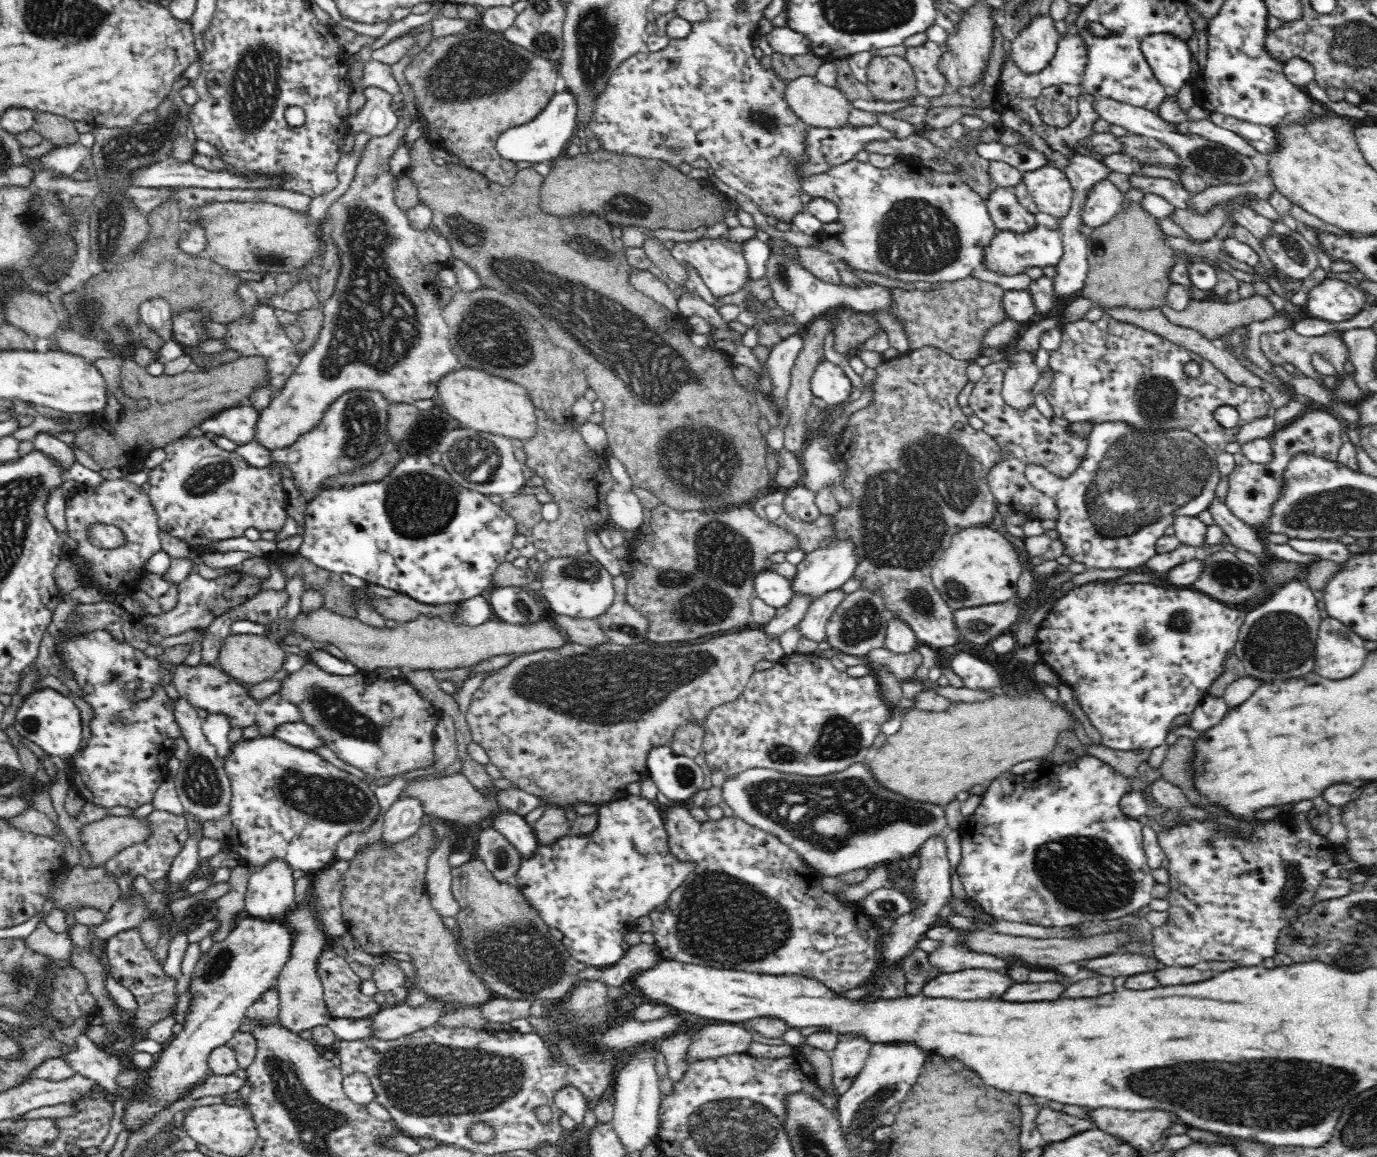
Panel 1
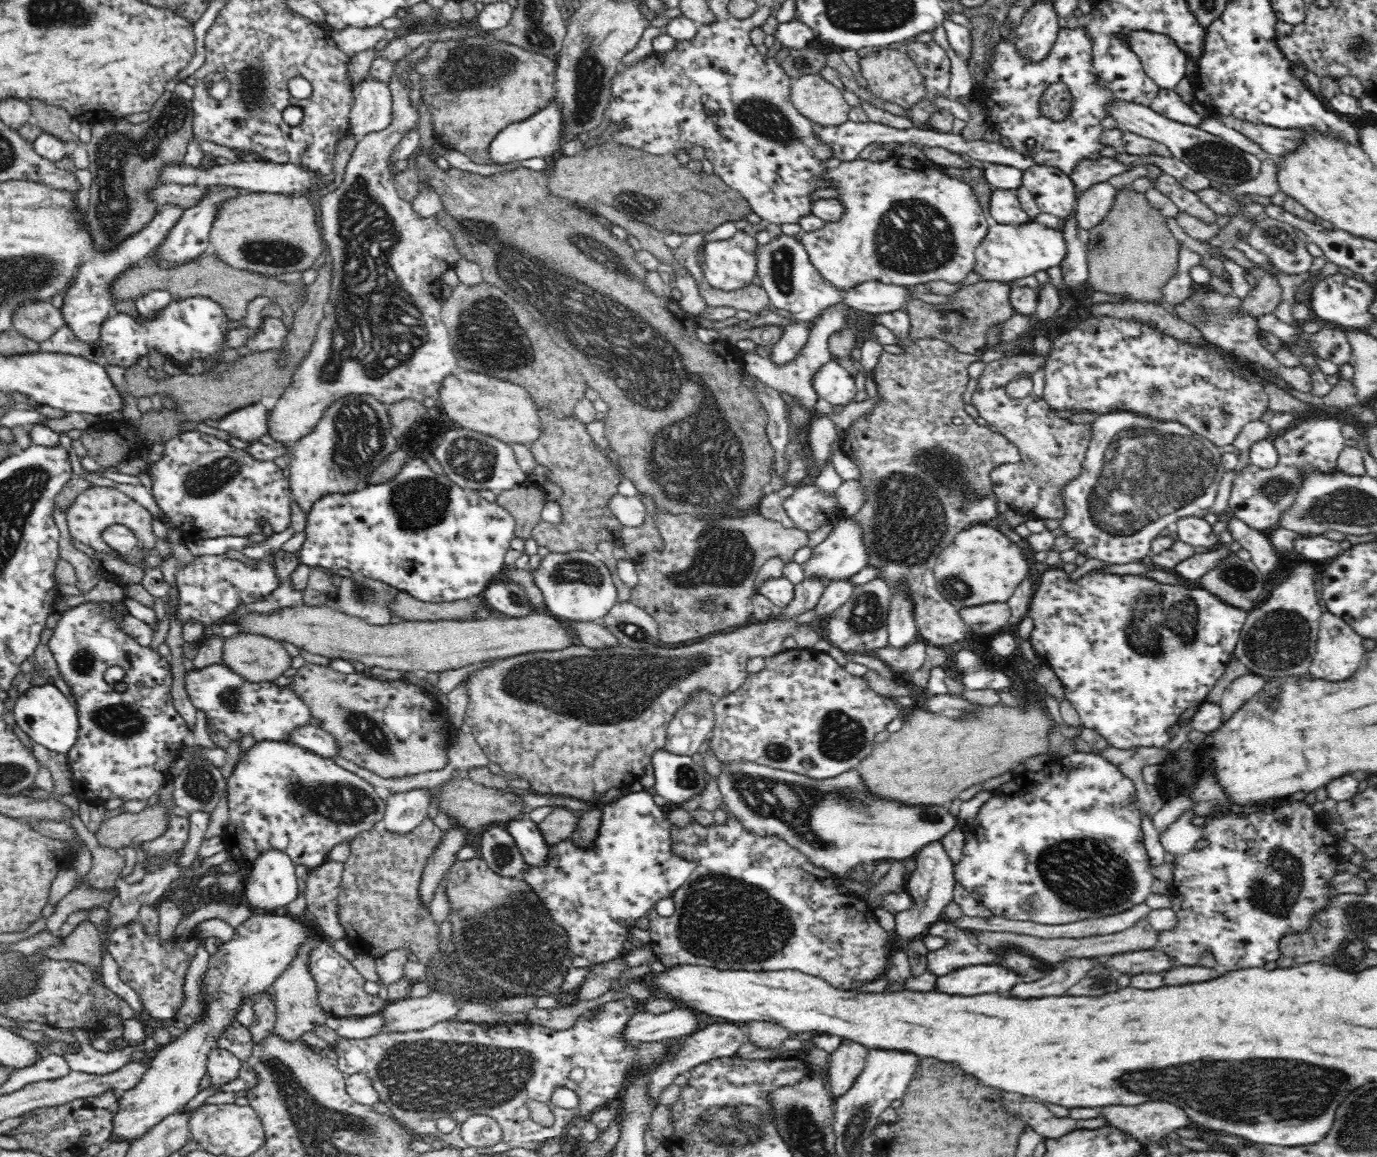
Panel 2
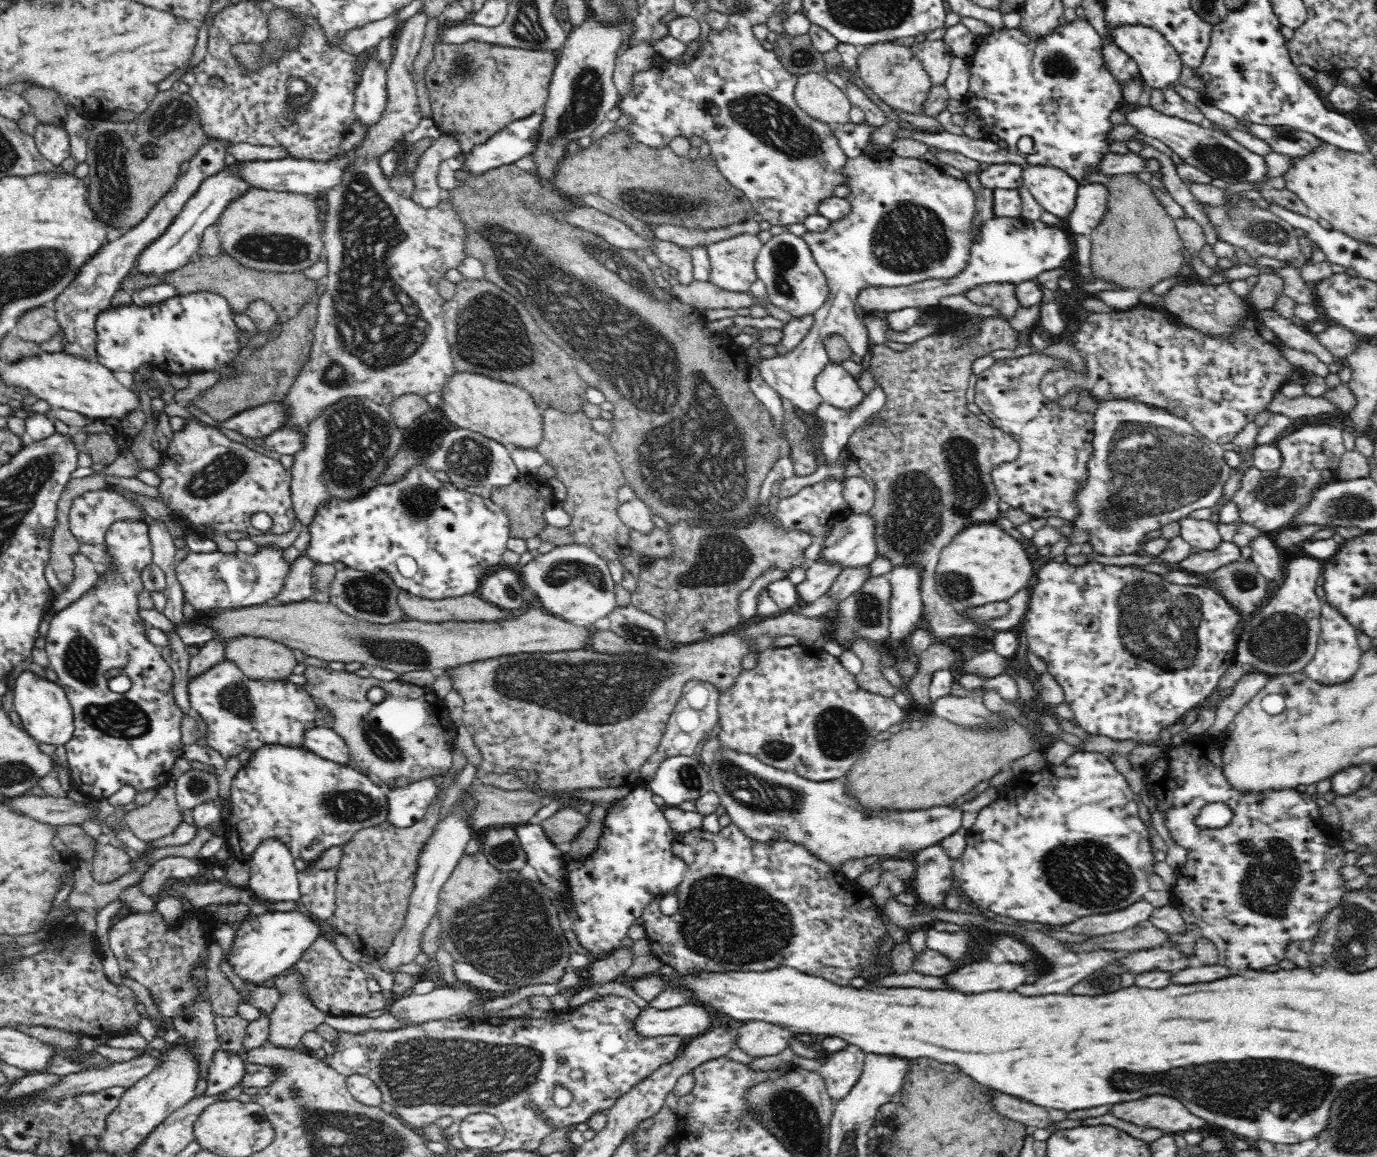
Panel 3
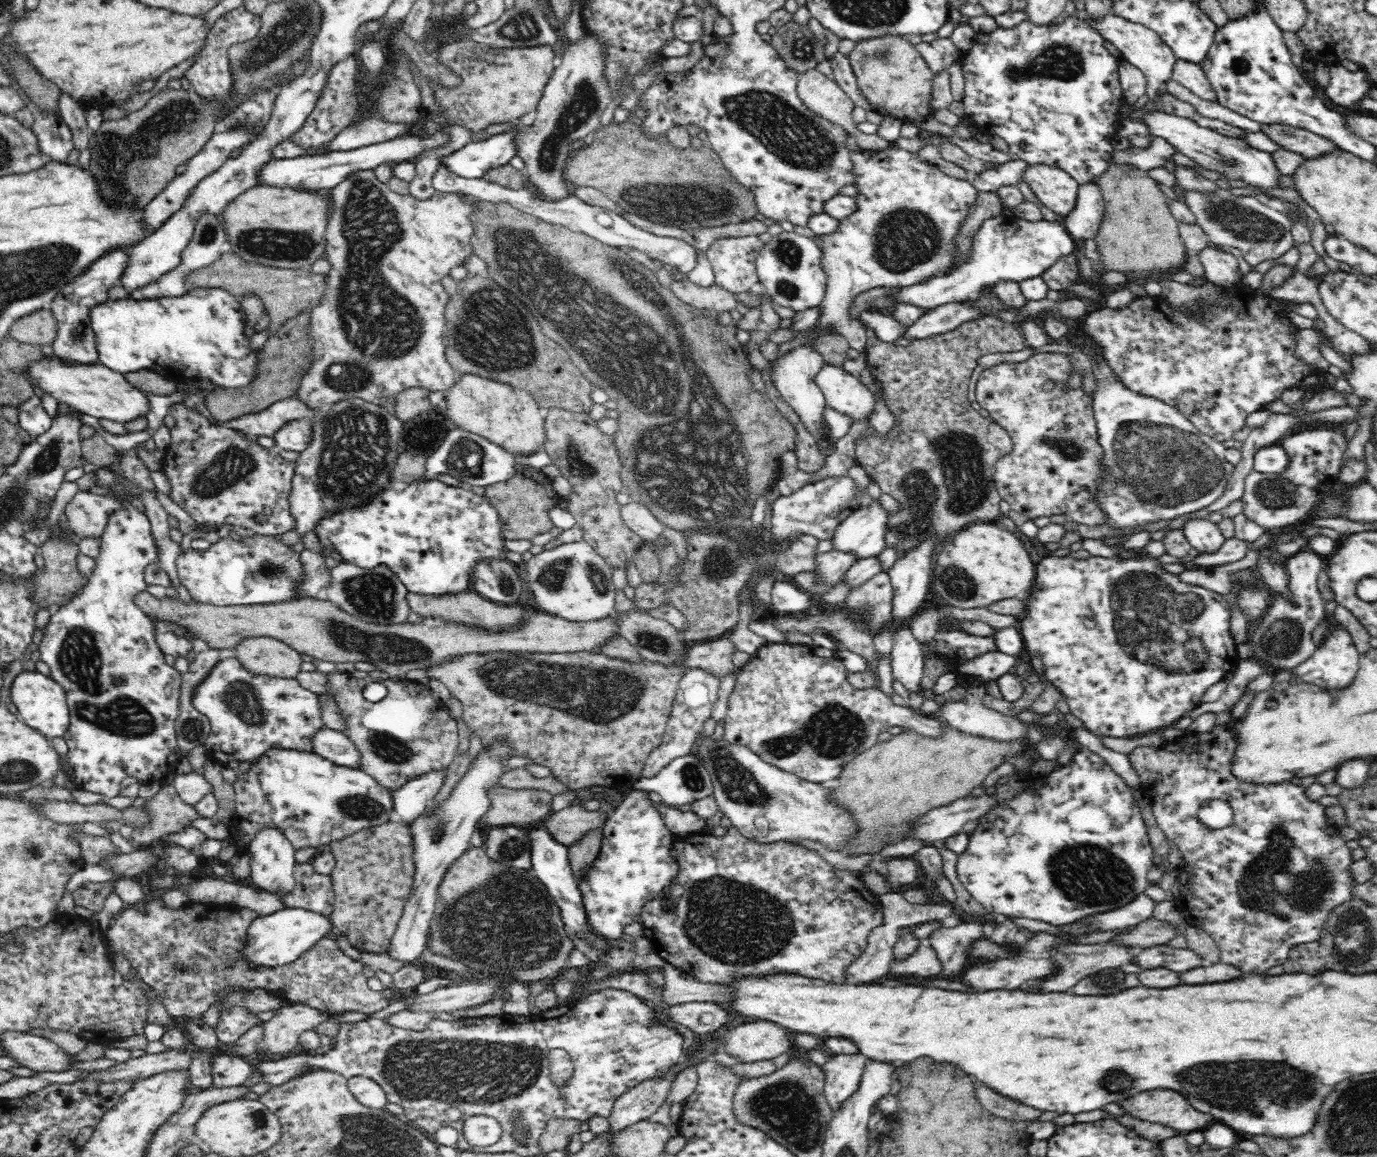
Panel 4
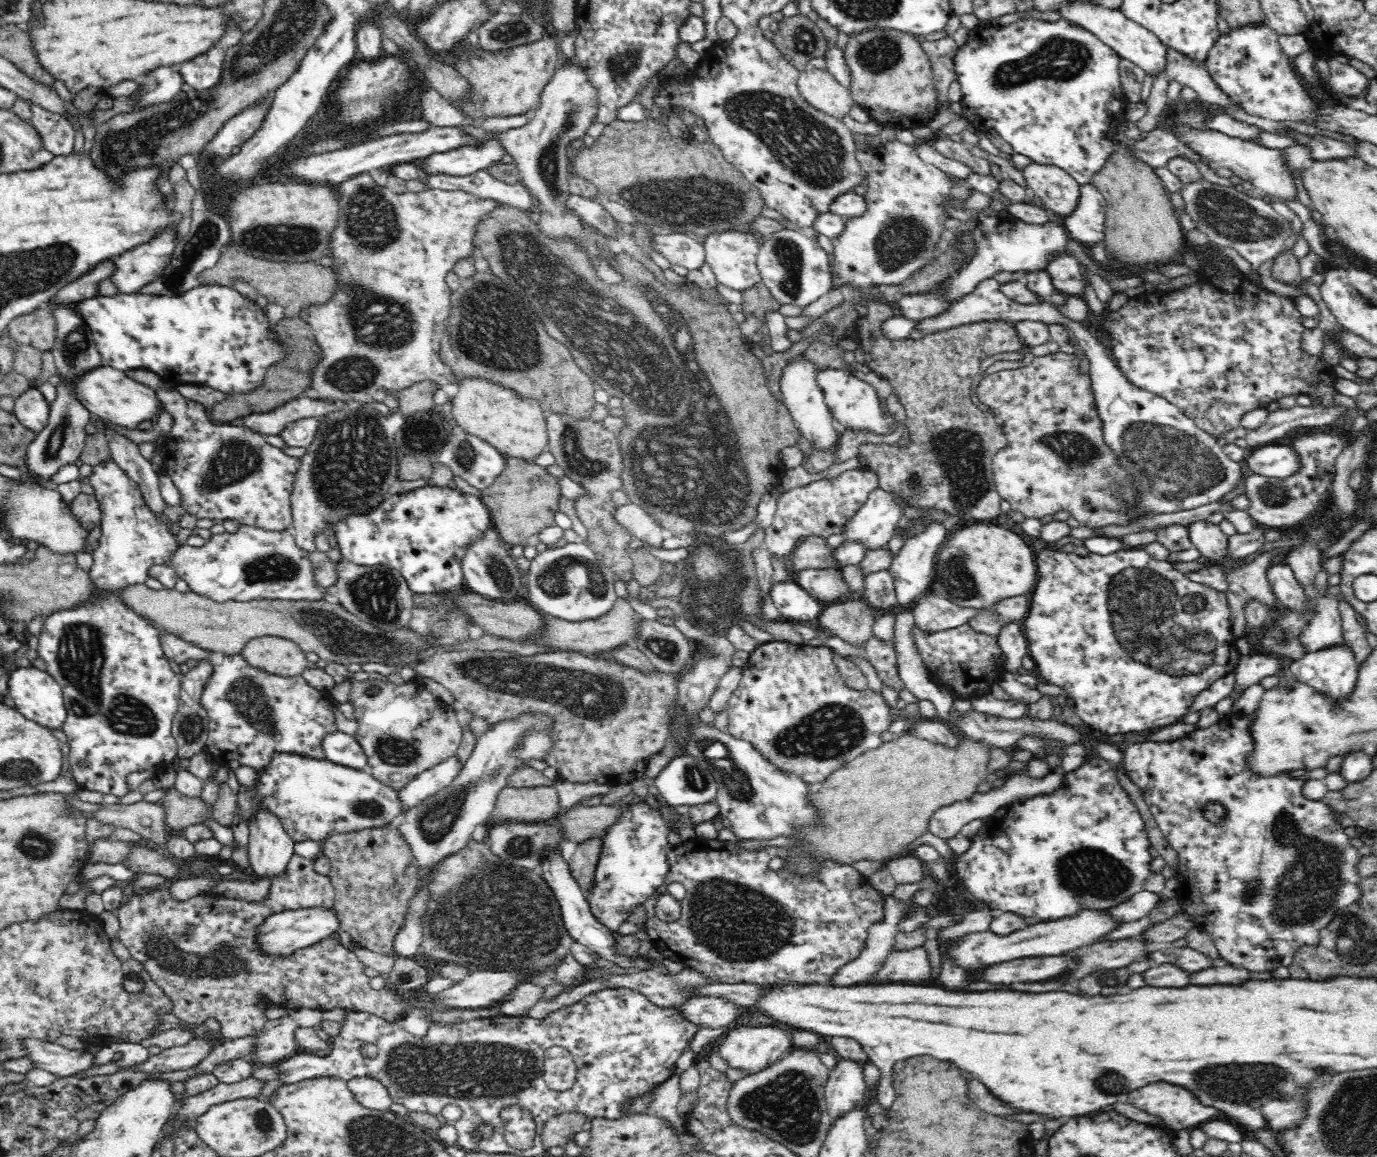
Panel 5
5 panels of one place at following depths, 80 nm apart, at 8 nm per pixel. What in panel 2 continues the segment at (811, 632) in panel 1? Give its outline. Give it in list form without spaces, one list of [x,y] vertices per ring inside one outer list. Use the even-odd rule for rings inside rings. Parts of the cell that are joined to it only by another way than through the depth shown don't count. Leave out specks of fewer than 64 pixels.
[[[844,577],[843,579],[831,580],[824,588],[824,594],[820,596],[818,604],[814,608],[816,618],[812,621],[812,625],[818,628],[821,622],[832,614],[841,604],[844,604],[852,592],[854,592],[854,582],[851,577]]]

